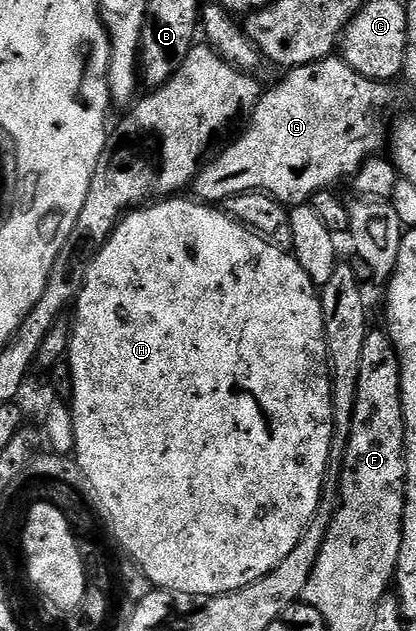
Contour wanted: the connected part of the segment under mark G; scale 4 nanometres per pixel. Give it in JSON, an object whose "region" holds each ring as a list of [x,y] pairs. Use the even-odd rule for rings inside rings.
{"region":[[[330,58],[327,60],[320,60],[319,62],[311,62],[307,66],[299,66],[298,68],[290,68],[284,73],[285,76],[273,89],[266,91],[262,95],[261,101],[254,106],[251,115],[248,117],[249,129],[238,138],[234,144],[229,144],[213,161],[206,163],[204,167],[197,173],[197,179],[193,181],[191,188],[196,199],[202,202],[224,202],[231,199],[233,196],[238,196],[244,192],[265,192],[269,196],[273,196],[286,208],[292,210],[305,205],[312,201],[314,194],[317,192],[324,192],[332,189],[333,184],[337,184],[341,179],[351,178],[359,170],[359,166],[370,156],[378,155],[386,147],[387,144],[387,124],[384,124],[385,111],[393,104],[393,88],[392,83],[378,83],[369,77],[364,77],[359,74],[346,60],[342,58]]]}

